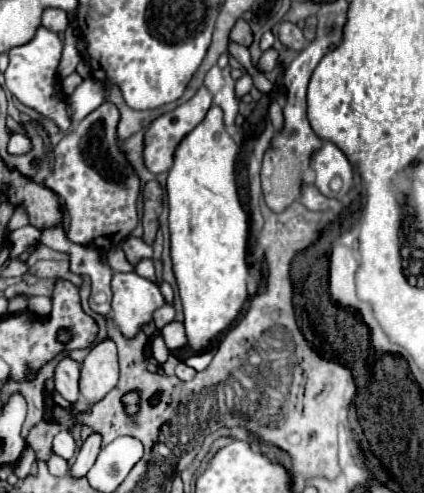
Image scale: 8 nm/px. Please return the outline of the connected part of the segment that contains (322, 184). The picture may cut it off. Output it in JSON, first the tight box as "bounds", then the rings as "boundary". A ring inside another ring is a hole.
{"bounds":[311,141,353,197],"boundary":[[[329,141],[313,155],[311,169],[315,171],[315,187],[325,197],[343,197],[353,187],[353,167],[351,167],[351,163],[347,161],[345,153]],[[333,177],[341,177],[341,181],[343,181],[343,187],[337,193],[331,191],[331,187],[329,187]]]}

